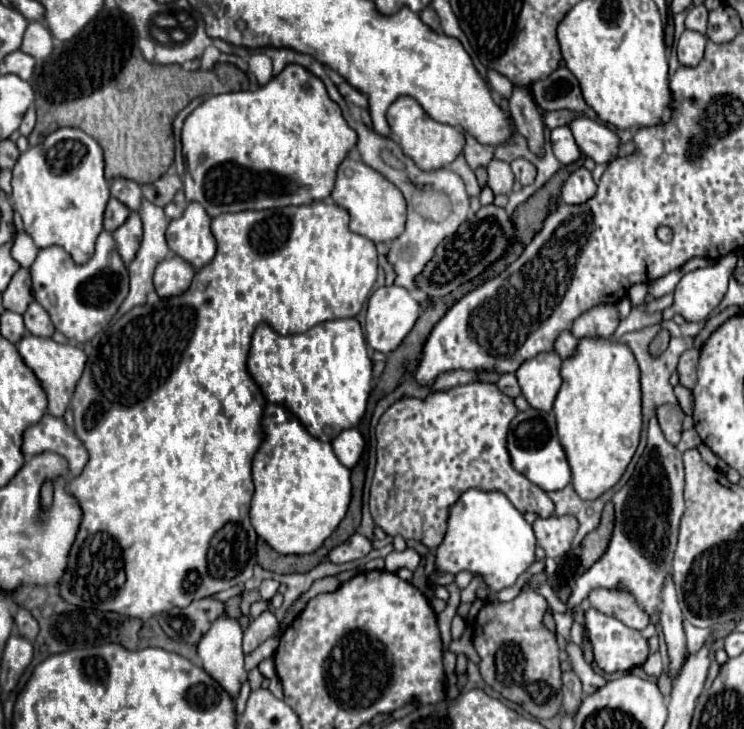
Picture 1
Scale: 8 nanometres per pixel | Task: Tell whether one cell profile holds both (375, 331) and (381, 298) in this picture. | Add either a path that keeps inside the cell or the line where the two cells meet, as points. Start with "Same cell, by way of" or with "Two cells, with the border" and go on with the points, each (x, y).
Same cell, by way of (381, 321)

